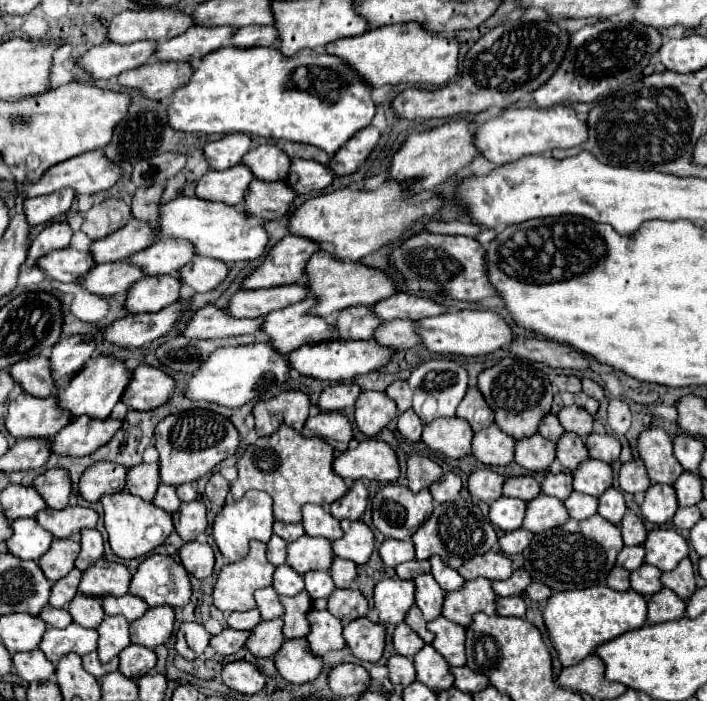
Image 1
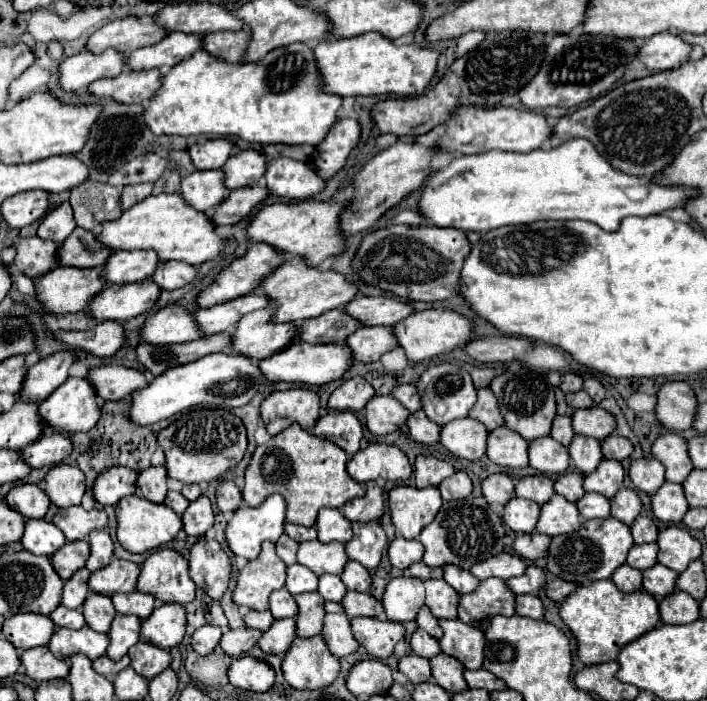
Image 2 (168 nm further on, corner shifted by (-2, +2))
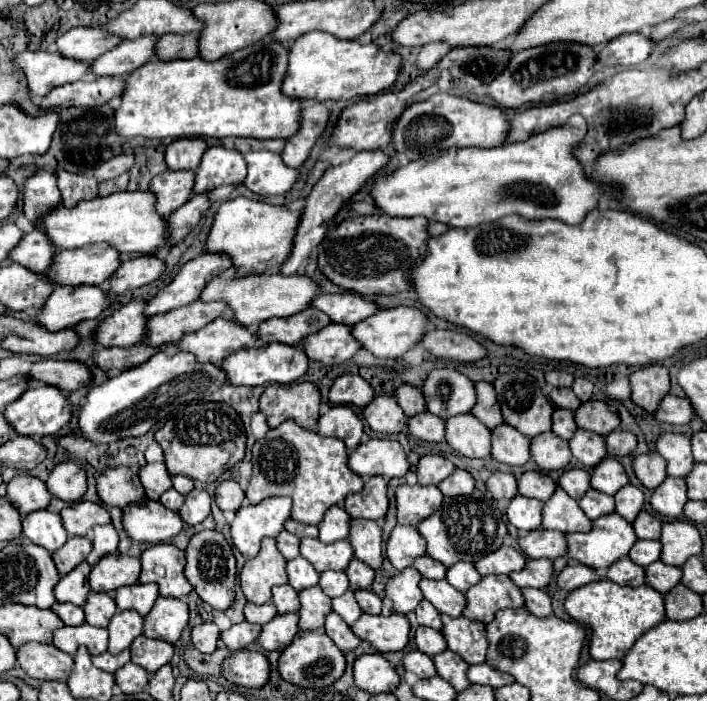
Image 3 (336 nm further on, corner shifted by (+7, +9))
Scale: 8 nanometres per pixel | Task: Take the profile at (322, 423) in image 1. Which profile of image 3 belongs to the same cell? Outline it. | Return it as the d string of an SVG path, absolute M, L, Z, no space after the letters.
M338 405L320 417L316 431L324 437L340 437L348 451L354 451L362 441L364 425L348 405Z

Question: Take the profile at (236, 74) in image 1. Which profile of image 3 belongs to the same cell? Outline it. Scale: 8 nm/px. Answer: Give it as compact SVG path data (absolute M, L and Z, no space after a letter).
M262 39L214 63L200 61L200 57L166 63L152 59L126 77L122 105L114 111L114 131L120 137L146 139L288 139L298 129L302 103L280 93L286 53L284 45Z

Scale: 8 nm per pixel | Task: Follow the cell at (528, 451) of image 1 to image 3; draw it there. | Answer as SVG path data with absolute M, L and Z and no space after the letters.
M548 431L532 439L532 459L542 471L558 471L572 463L572 453L566 439Z

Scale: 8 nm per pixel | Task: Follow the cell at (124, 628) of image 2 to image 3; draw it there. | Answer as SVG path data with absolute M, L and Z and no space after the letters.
M116 611L108 631L110 631L110 645L108 651L112 655L122 653L132 645L132 641L142 635L142 617L136 611Z

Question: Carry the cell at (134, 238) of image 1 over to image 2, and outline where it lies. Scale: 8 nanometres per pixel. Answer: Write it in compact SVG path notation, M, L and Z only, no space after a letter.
M75 228L59 248L61 264L77 268L103 268L111 254L113 250L101 244L95 232L85 232L83 228Z

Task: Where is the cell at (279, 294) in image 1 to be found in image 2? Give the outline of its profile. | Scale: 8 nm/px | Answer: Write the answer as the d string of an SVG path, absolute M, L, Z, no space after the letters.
M245 294L229 302L197 310L195 314L199 328L205 332L205 336L211 336L219 332L231 332L245 314L267 306L271 306L271 300L265 294Z

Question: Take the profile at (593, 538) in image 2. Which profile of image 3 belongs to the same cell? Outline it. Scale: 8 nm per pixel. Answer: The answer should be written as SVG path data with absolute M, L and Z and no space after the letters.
M618 513L596 519L588 533L570 533L566 537L568 559L594 569L608 569L614 561L626 557L638 541L632 523Z

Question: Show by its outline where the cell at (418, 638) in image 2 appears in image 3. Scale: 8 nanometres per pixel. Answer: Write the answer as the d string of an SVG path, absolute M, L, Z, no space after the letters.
M418 627L414 641L416 641L416 647L430 657L442 653L448 647L444 635L440 631L434 631L434 629L428 629L428 627Z

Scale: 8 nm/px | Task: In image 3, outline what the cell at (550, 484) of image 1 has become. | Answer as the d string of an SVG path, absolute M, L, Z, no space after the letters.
M570 467L564 471L564 475L558 479L558 485L576 501L580 501L586 491L590 489L590 471L580 467Z

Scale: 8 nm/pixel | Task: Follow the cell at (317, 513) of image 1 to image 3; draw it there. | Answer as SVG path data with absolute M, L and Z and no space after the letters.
M334 505L332 509L328 509L318 529L320 529L320 541L324 543L346 539L350 535L350 515L344 511L344 507Z

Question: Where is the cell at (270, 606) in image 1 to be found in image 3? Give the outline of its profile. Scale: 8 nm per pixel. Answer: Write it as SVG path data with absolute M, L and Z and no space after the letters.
M278 585L276 589L272 589L272 603L276 605L278 613L290 613L290 611L298 611L300 609L300 597L298 591L292 585Z

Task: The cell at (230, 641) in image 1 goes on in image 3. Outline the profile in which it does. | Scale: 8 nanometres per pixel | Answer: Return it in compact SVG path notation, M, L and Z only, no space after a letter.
M244 621L244 623L232 625L228 631L222 631L220 639L226 643L230 651L238 651L238 649L246 649L248 645L252 645L258 639L260 631L262 631L260 625Z

